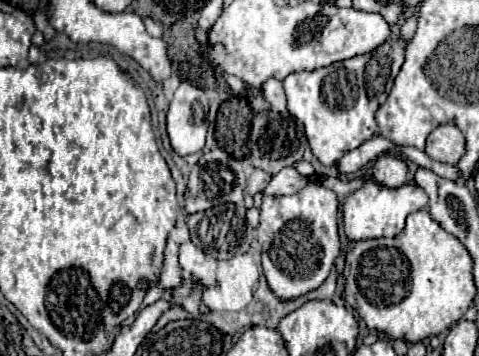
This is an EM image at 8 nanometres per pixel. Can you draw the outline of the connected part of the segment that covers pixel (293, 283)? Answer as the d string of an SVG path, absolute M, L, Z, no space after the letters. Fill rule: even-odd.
M310 182L306 188L302 188L302 192L290 196L264 196L260 206L260 226L256 230L258 242L262 244L262 268L270 290L278 296L278 300L296 300L298 296L304 296L326 282L330 270L334 268L334 260L340 254L338 198L320 182ZM300 230L304 234L310 230L310 272L306 272L306 260L296 260L292 250L288 250L288 246L282 242L282 236Z

